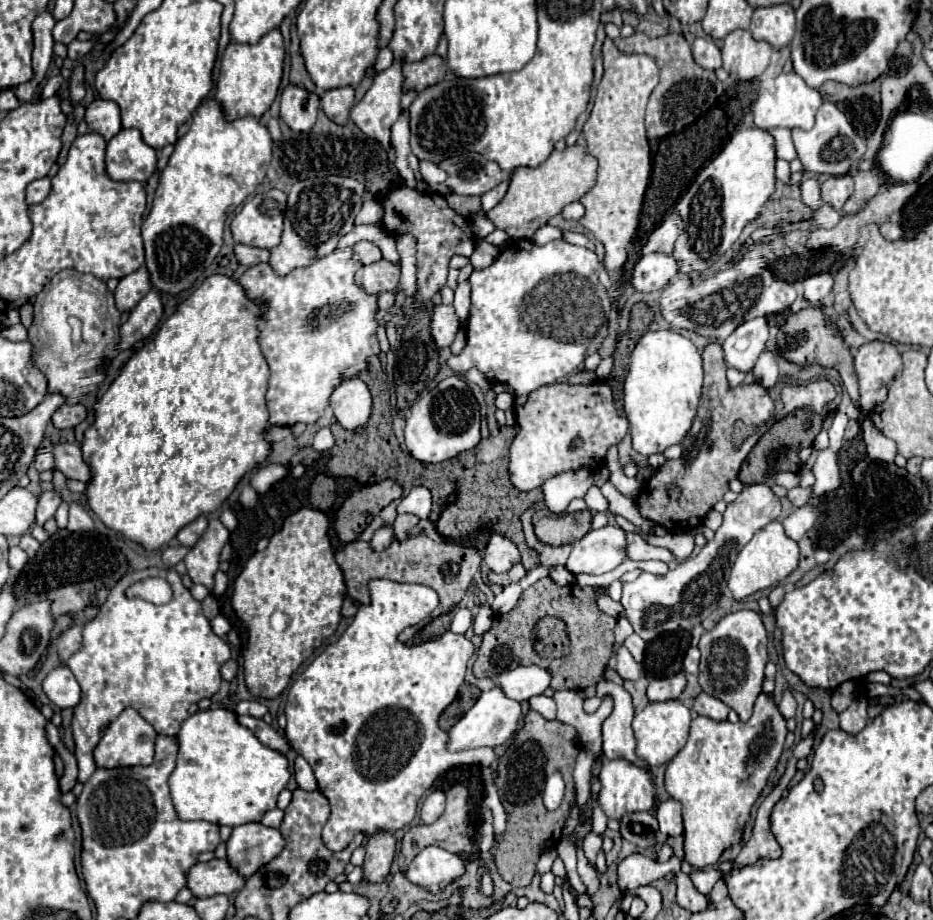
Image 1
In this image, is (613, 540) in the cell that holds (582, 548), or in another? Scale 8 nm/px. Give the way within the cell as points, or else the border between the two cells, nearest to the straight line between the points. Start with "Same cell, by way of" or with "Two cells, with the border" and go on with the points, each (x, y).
Same cell, by way of (599, 537)

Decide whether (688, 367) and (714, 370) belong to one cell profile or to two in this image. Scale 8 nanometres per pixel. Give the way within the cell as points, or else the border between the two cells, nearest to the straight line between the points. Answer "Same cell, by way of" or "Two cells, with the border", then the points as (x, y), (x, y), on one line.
Two cells, with the border (682, 444), (693, 426), (701, 400), (704, 383), (702, 354)

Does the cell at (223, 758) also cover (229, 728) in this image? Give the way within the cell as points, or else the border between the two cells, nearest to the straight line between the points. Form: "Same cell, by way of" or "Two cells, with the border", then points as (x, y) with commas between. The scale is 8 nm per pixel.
Same cell, by way of (230, 755)

